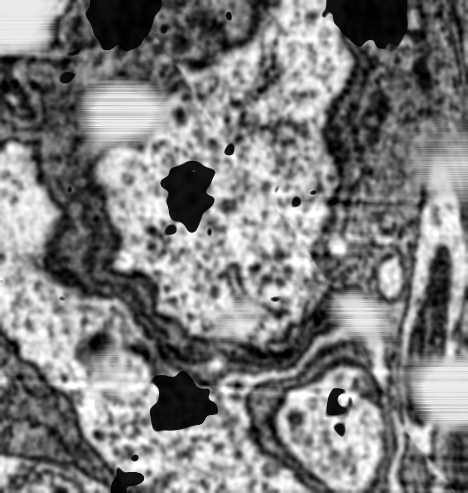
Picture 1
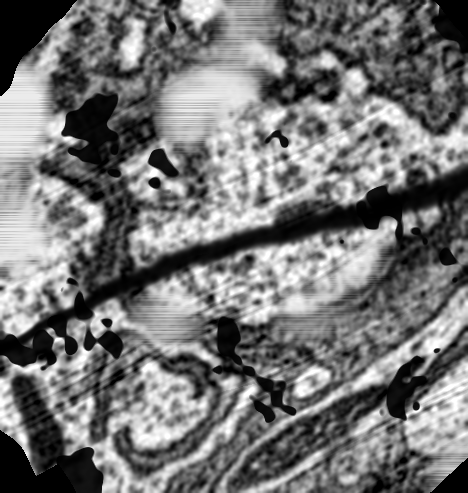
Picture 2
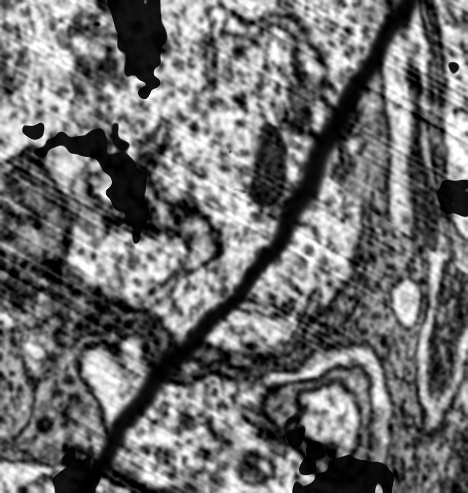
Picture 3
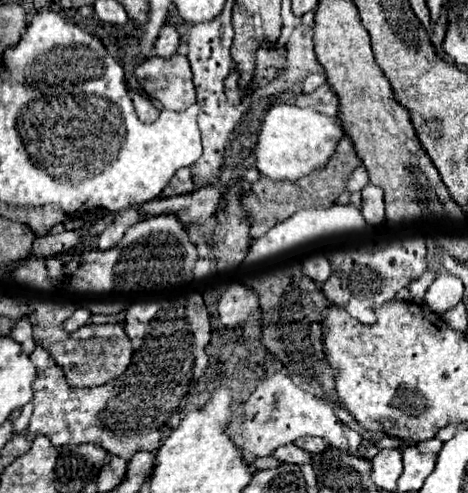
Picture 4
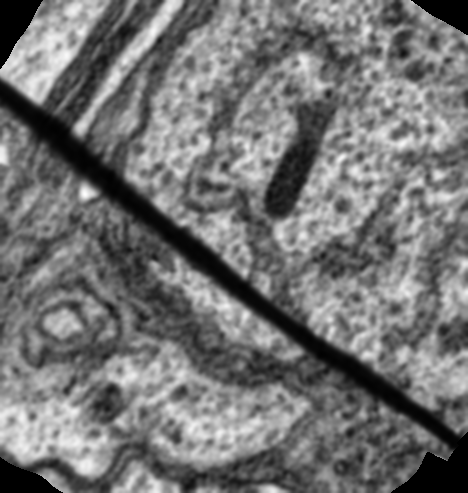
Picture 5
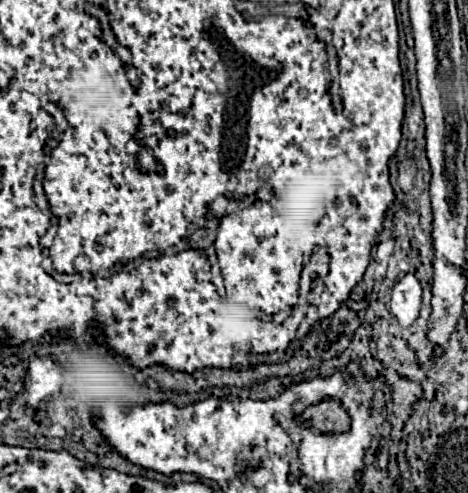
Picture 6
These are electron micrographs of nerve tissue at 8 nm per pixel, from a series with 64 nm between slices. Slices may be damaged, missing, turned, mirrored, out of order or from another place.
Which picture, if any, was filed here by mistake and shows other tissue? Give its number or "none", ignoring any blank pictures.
4

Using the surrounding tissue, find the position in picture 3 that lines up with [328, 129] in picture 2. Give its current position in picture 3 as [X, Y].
[214, 98]

